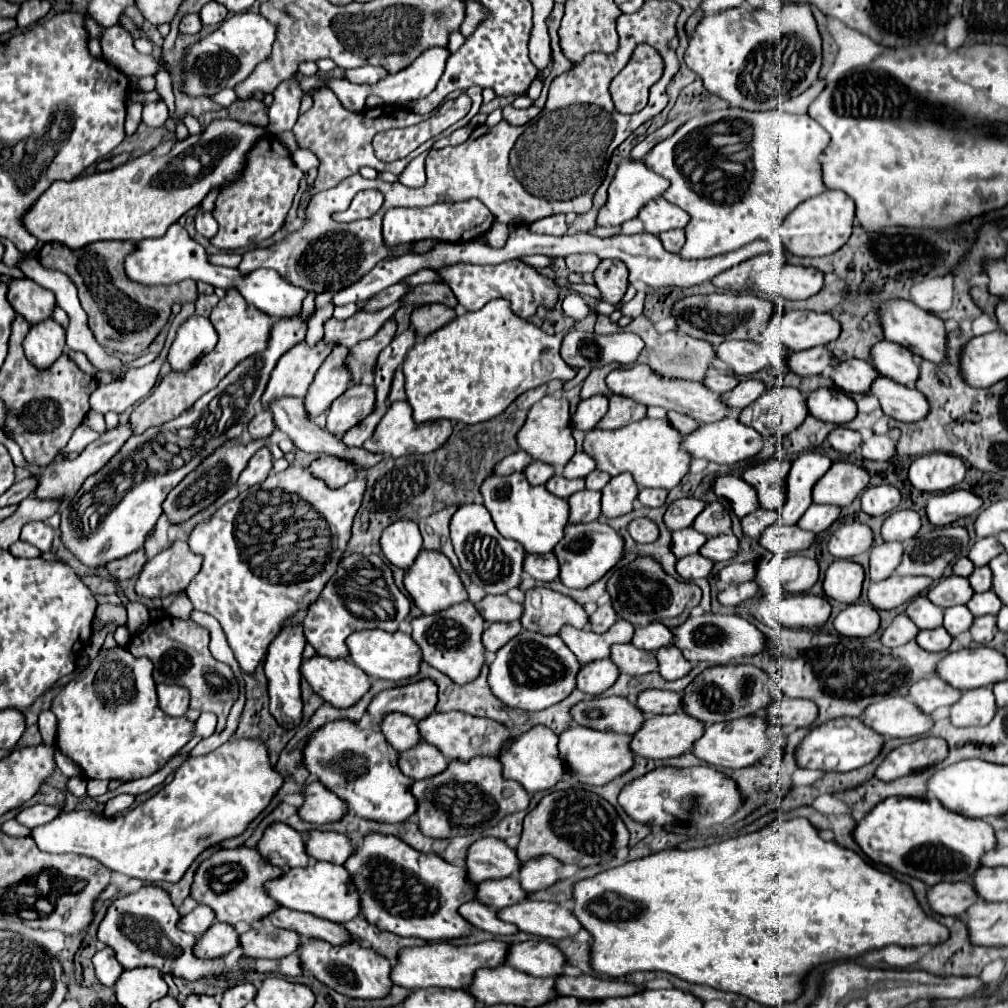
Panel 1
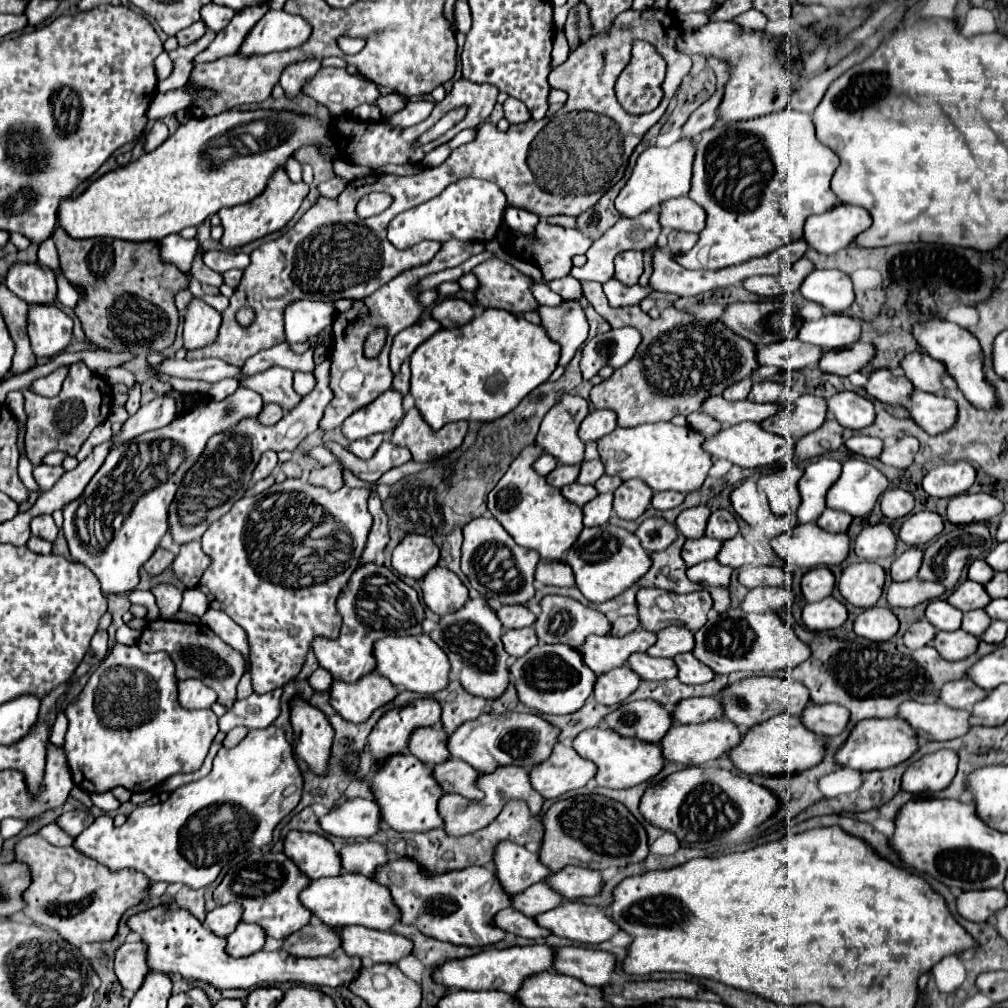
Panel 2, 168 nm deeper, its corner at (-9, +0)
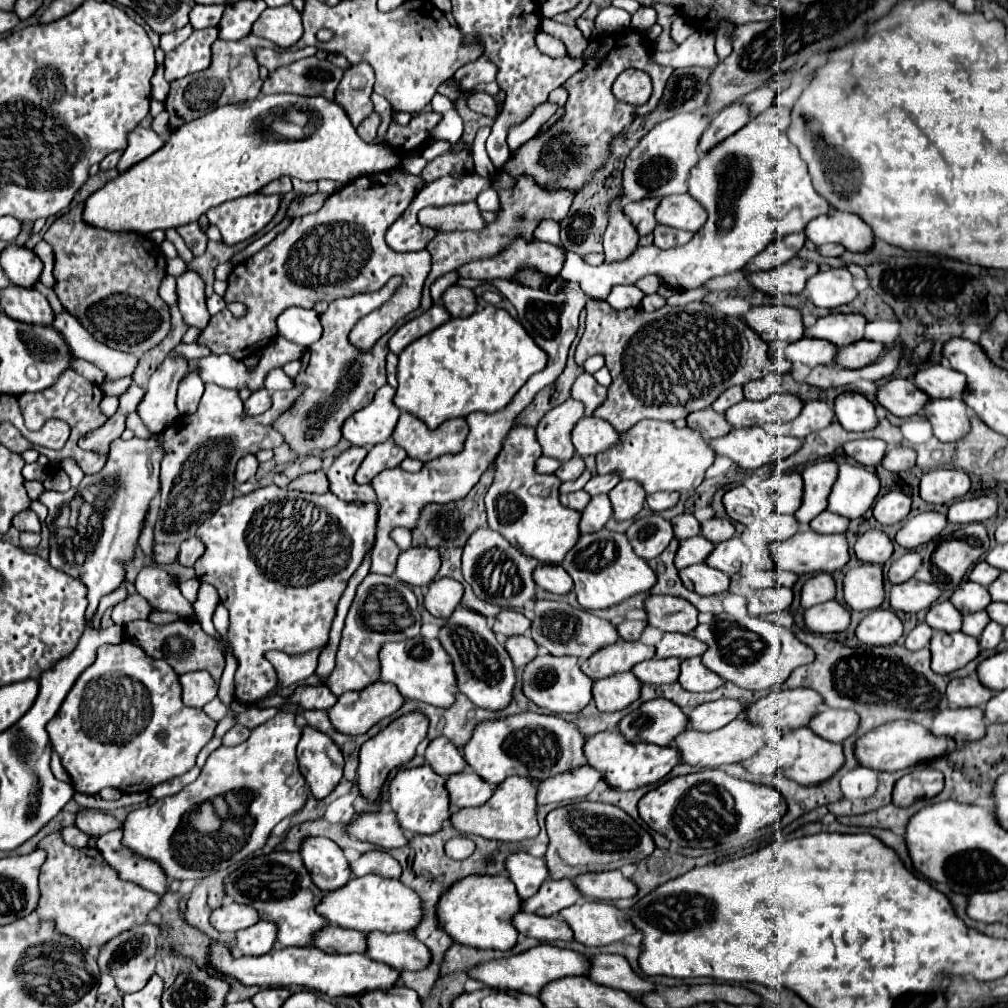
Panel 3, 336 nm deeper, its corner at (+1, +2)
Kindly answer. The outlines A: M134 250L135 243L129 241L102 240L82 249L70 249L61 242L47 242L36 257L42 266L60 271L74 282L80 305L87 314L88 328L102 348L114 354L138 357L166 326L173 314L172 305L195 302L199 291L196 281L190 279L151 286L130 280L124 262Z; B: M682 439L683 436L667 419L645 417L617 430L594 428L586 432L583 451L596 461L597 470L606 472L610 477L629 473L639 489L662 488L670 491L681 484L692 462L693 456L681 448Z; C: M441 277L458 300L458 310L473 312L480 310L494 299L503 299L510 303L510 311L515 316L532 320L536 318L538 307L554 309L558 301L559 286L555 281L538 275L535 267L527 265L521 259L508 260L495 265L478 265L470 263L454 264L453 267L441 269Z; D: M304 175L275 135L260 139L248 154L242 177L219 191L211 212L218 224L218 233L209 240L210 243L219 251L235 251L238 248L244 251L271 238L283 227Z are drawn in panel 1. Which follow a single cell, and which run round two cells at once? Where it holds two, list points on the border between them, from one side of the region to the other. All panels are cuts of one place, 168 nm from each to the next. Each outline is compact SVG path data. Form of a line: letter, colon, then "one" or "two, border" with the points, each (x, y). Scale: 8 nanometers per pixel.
A: one
B: one
C: one
D: one

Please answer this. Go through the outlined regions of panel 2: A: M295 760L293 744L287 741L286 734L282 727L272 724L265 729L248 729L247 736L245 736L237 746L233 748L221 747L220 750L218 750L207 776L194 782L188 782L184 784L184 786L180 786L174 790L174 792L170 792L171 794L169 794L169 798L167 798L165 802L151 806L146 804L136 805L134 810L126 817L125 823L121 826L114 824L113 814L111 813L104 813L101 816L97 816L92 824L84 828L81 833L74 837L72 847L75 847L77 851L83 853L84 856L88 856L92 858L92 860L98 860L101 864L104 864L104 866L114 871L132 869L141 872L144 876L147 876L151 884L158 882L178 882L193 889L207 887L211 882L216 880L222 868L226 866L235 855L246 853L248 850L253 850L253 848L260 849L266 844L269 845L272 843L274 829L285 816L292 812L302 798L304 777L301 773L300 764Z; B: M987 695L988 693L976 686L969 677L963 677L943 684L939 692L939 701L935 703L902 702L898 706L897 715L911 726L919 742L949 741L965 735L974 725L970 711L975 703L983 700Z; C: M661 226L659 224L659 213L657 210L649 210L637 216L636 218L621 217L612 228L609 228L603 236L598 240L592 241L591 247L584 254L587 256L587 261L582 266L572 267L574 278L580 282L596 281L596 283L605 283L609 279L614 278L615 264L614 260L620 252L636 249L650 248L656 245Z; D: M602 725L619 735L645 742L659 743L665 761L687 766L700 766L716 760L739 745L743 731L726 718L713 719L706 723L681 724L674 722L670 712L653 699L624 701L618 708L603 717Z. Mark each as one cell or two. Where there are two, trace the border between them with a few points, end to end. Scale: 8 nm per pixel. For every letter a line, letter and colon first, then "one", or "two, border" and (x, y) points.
A: one
B: two, border (939, 701), (951, 707), (969, 711)
C: one
D: two, border (674, 722), (665, 732), (658, 742)

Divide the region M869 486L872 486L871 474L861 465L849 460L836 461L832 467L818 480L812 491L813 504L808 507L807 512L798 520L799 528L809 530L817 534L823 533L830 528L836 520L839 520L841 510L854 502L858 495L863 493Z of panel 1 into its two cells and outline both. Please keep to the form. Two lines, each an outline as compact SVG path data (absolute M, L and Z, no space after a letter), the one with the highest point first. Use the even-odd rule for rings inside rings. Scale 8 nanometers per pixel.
M849 460L836 461L818 480L812 491L813 503L845 509L858 495L872 486L871 474Z
M813 503L807 512L798 520L799 528L809 530L817 534L823 533L830 528L836 520L839 520L841 509L839 506L820 505Z

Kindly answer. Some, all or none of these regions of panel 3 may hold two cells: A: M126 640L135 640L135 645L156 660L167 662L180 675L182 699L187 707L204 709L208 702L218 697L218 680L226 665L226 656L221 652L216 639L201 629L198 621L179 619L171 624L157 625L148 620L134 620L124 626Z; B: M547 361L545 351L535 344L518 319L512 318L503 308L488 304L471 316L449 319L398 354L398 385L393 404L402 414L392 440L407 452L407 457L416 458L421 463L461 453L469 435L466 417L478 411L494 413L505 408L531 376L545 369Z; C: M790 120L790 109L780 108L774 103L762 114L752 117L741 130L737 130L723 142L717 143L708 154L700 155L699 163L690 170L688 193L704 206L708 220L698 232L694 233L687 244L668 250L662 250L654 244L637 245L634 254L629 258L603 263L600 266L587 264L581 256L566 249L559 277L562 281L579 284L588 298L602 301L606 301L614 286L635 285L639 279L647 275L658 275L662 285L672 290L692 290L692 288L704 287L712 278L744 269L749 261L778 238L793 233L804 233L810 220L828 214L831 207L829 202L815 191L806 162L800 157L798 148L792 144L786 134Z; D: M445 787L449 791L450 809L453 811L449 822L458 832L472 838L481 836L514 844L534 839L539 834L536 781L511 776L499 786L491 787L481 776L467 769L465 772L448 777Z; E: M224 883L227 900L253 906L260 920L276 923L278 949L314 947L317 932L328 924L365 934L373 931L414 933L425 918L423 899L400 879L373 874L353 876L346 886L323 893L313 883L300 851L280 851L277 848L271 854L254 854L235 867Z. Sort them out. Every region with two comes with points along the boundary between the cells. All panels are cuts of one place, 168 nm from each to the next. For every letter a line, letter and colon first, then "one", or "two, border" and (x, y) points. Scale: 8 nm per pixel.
A: two, border (180, 675), (186, 671), (205, 669), (217, 681)
B: two, border (402, 412), (407, 411), (416, 415), (431, 429), (447, 419), (460, 416), (465, 417)
C: one
D: two, border (494, 787), (492, 795), (483, 805), (462, 807), (453, 812)
E: two, border (324, 893), (315, 910), (328, 923)

